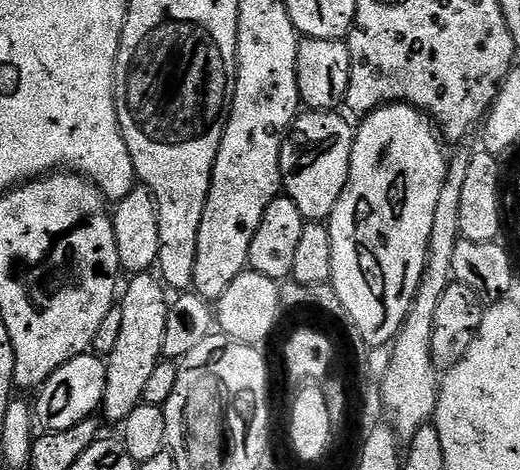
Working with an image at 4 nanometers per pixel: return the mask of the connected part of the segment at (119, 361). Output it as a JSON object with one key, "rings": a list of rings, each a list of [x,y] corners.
{"rings":[[[149,272],[132,275],[128,279],[129,287],[124,287],[119,298],[122,312],[119,338],[114,350],[107,356],[107,388],[101,402],[101,410],[106,423],[124,423],[127,416],[139,405],[142,405],[143,387],[148,377],[163,358],[163,336],[167,326],[170,303],[165,302],[166,287],[160,277]]]}

